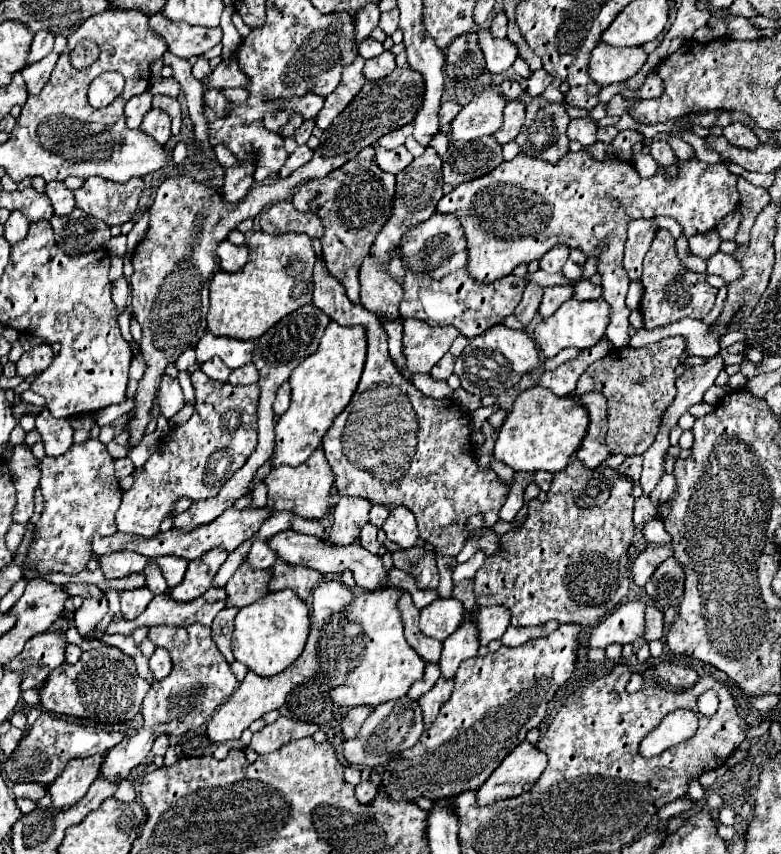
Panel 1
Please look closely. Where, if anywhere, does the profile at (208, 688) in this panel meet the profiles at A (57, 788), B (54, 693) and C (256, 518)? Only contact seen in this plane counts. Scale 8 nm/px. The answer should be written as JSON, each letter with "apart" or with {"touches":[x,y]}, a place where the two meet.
{"A":{"touches":[100,766]},"B":{"touches":[142,701]},"C":"apart"}

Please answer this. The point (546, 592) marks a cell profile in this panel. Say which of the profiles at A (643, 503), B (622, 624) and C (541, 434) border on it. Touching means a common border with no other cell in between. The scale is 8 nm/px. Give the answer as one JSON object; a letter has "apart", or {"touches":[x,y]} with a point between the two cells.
{"A":{"touches":[632,513]},"B":{"touches":[607,615]},"C":{"touches":[566,466]}}

